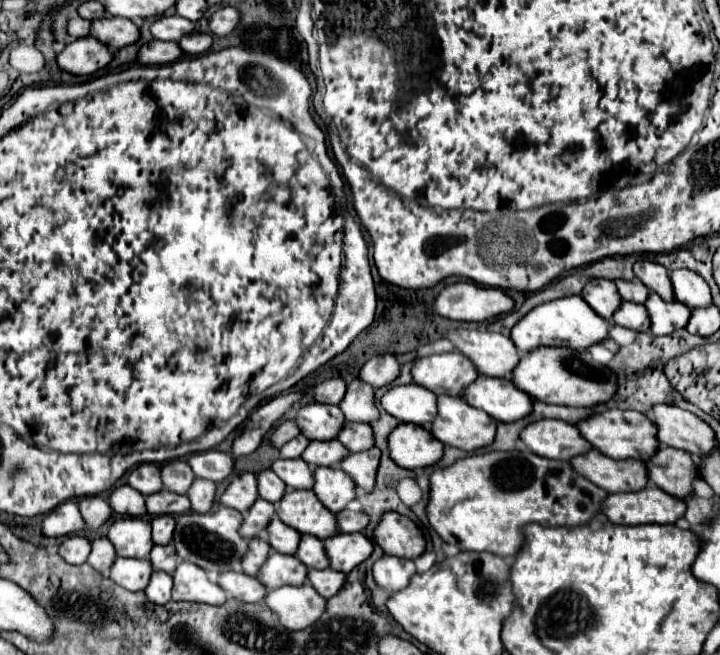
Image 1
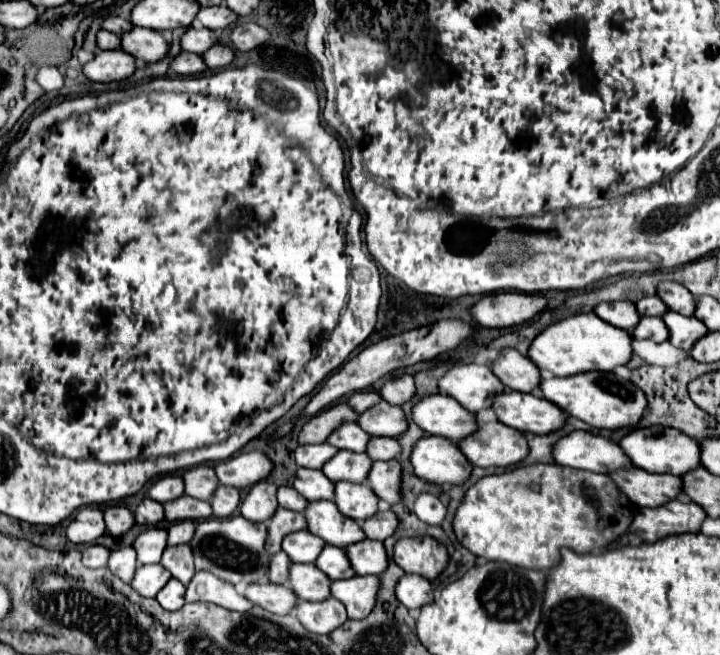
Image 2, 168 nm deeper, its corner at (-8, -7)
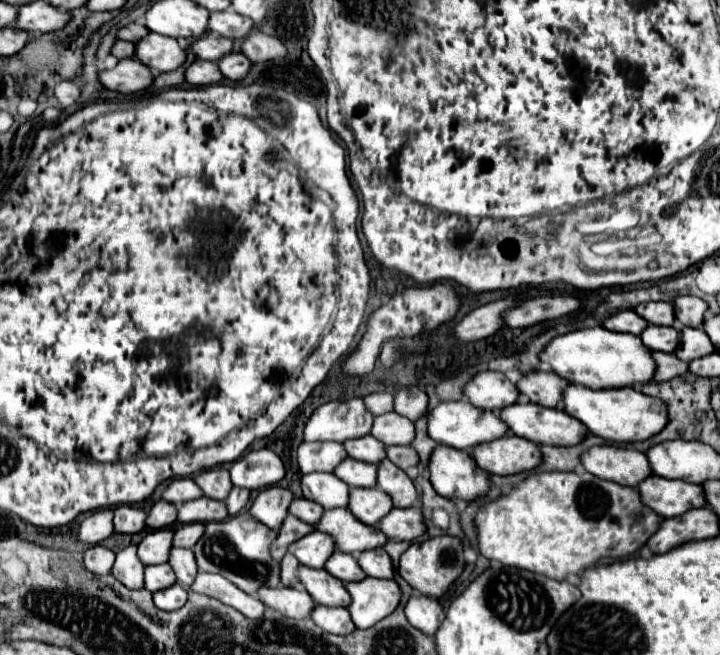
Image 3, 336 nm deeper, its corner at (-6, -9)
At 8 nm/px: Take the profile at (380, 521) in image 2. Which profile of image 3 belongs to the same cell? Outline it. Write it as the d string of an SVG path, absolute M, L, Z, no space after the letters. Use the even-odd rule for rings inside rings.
M418 507L408 509L392 509L386 517L382 517L376 527L388 537L398 541L412 541L424 533L422 511Z

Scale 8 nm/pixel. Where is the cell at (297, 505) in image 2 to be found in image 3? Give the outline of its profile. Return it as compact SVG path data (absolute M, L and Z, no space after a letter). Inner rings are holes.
M296 497L292 503L290 503L290 509L288 513L292 513L294 517L306 521L306 523L316 523L320 517L322 517L322 505L310 501L310 499L304 499L304 497Z

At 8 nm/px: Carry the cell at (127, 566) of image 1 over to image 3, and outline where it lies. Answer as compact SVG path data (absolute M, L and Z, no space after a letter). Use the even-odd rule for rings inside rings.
M168 563L162 565L150 565L144 571L144 589L148 591L158 591L164 587L170 587L176 583L176 575Z

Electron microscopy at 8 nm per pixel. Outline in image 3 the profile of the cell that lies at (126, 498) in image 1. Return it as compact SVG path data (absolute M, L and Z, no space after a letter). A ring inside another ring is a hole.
M156 501L146 517L146 527L162 529L176 523L176 507L168 501Z

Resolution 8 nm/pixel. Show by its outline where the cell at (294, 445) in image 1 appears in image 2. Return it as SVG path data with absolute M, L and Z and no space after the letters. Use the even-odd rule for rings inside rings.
M330 443L322 445L300 445L296 449L296 463L298 467L310 467L310 469L322 469L326 461L330 461L338 453L336 447Z

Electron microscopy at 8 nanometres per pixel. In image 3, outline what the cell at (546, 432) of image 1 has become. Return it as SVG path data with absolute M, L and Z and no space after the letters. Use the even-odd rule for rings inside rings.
M594 445L580 455L580 463L588 473L628 487L636 487L652 475L646 455L624 447Z

